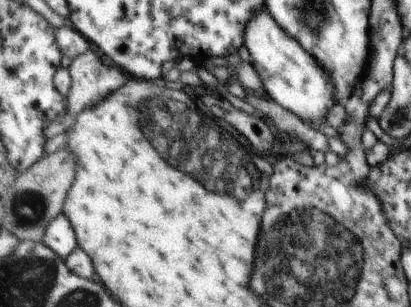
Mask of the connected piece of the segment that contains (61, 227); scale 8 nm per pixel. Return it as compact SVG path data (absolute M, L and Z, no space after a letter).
M65 214L56 217L48 225L45 237L41 241L52 249L53 254L57 254L64 260L79 247L75 229L73 229L71 220Z

